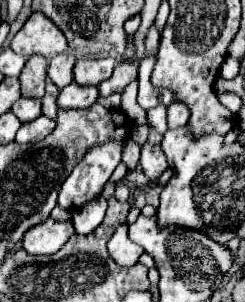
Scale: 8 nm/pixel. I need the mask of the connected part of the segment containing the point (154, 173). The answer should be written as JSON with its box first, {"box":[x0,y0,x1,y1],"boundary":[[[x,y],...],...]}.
{"box":[140,129,168,185],"boundary":[[[150,129],[148,141],[142,147],[142,155],[140,155],[140,167],[142,167],[146,179],[152,185],[158,181],[158,177],[162,175],[162,171],[168,169],[166,157],[160,153],[160,141],[162,141],[162,135],[156,133],[154,129]]]}

